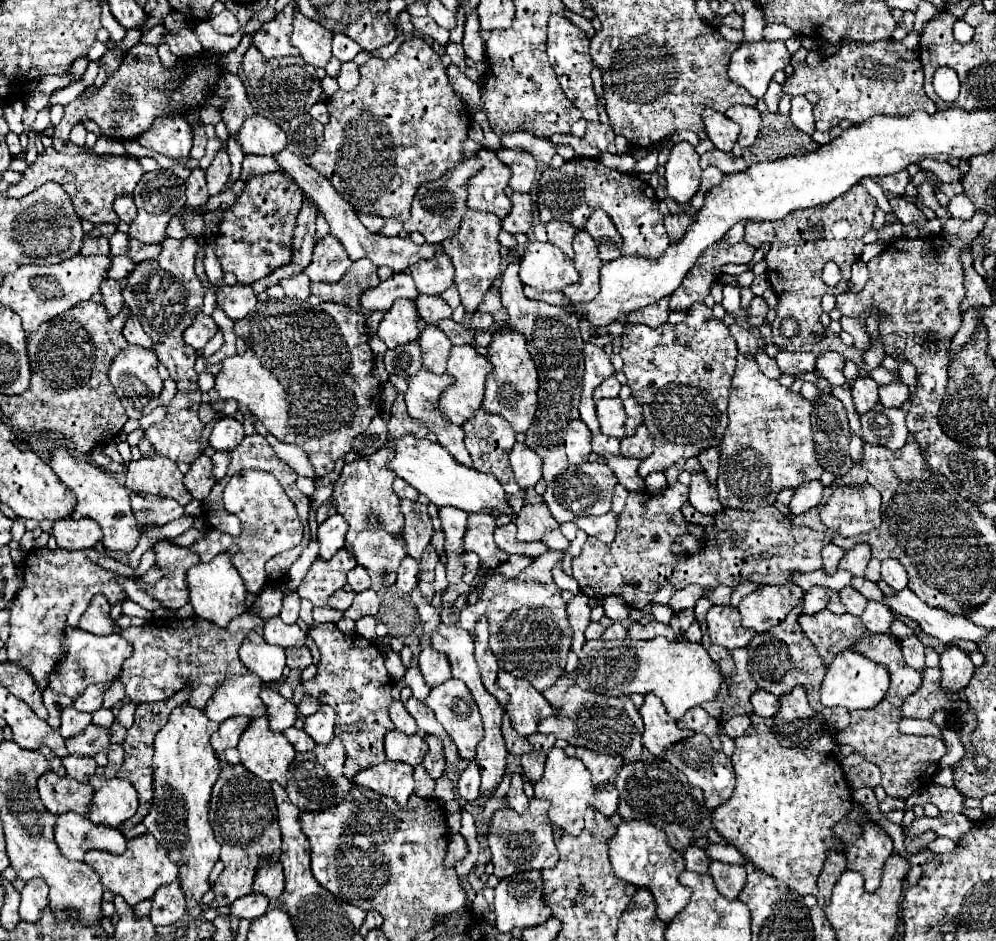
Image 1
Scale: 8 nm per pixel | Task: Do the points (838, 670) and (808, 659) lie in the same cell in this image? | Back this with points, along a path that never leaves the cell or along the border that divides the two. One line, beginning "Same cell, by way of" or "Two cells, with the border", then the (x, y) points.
Two cells, with the border (828, 665), (825, 677), (823, 678), (820, 687), (821, 704), (823, 706), (826, 706), (828, 709), (843, 707), (850, 711)

